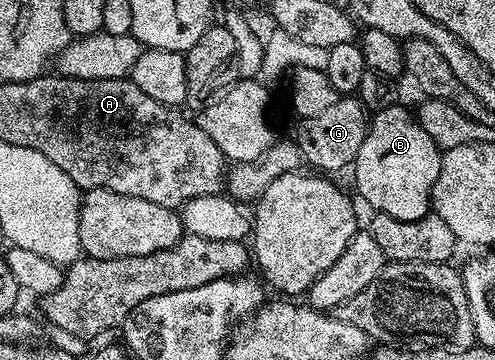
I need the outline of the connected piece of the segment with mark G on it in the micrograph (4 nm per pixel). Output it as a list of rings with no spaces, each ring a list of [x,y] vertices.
[[[338,97],[331,105],[327,105],[327,109],[323,109],[323,113],[302,119],[296,124],[295,142],[301,150],[302,160],[321,173],[341,171],[344,167],[346,170],[357,159],[359,148],[363,146],[363,137],[367,137],[369,121],[370,116],[360,99]]]

